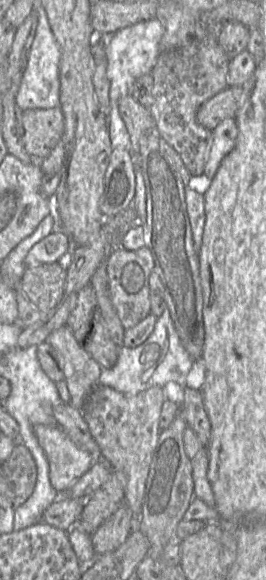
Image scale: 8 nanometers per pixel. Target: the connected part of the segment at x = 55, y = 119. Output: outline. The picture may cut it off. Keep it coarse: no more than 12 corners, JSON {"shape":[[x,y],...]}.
{"shape":[[61,107],[22,111],[21,143],[43,160],[61,140]]}

